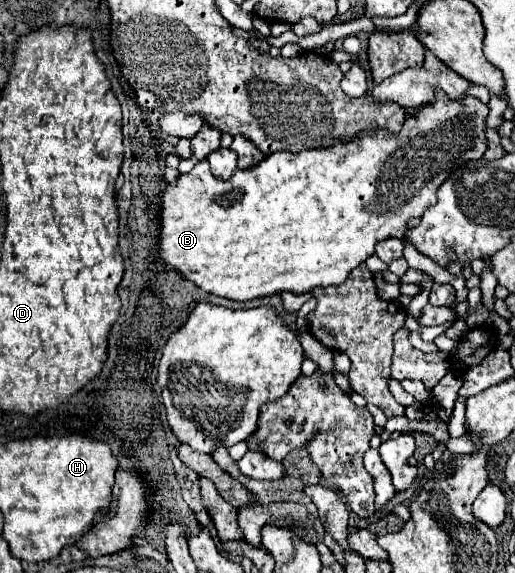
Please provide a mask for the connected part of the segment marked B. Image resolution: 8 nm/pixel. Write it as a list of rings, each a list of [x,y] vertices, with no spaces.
[[[437,93],[437,99],[429,105],[425,105],[419,113],[415,113],[413,117],[405,119],[405,125],[401,129],[401,133],[393,135],[389,131],[375,131],[371,133],[363,133],[361,137],[357,135],[353,141],[343,141],[337,143],[329,149],[305,149],[299,153],[289,153],[289,151],[281,151],[281,153],[273,153],[271,157],[265,157],[259,165],[241,171],[237,169],[229,181],[223,181],[219,177],[215,177],[209,169],[207,161],[201,161],[193,167],[191,173],[187,175],[179,175],[175,185],[165,187],[163,197],[159,201],[161,207],[161,229],[159,229],[159,257],[161,261],[175,269],[177,273],[181,273],[185,279],[193,281],[197,287],[201,287],[207,293],[219,295],[219,297],[227,297],[233,301],[251,301],[257,297],[269,297],[275,293],[283,293],[283,291],[291,291],[291,293],[307,293],[317,285],[341,285],[349,271],[355,269],[359,263],[363,263],[369,255],[375,253],[375,243],[387,239],[387,237],[399,237],[403,239],[405,229],[407,229],[407,221],[411,217],[421,217],[425,213],[425,209],[429,209],[437,197],[437,189],[441,187],[441,183],[449,177],[449,173],[461,165],[465,165],[467,161],[473,159],[481,159],[485,153],[485,117],[489,113],[489,107],[483,105],[479,99],[475,97],[463,97],[461,101],[453,101],[449,97],[445,97],[443,93]]]

